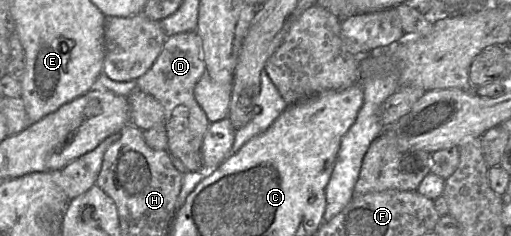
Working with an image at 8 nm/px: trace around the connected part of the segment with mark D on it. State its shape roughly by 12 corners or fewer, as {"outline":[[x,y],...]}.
{"outline":[[196,31],[168,36],[137,89],[164,110],[167,150],[203,168],[210,122]]}

